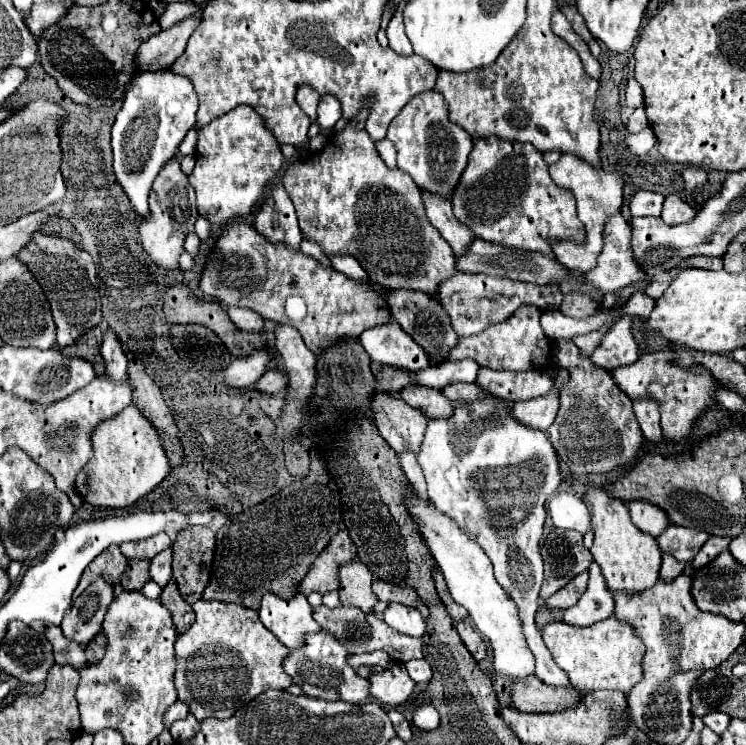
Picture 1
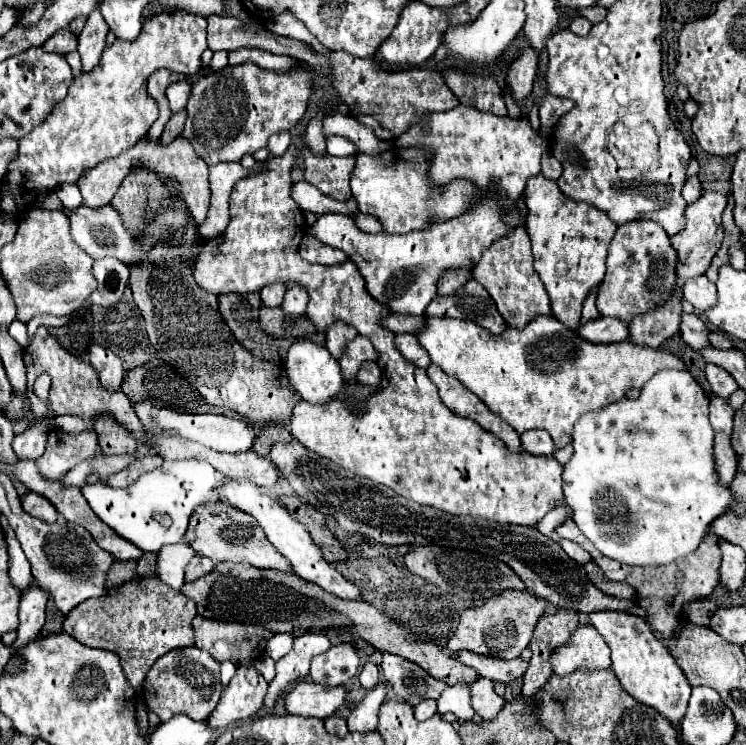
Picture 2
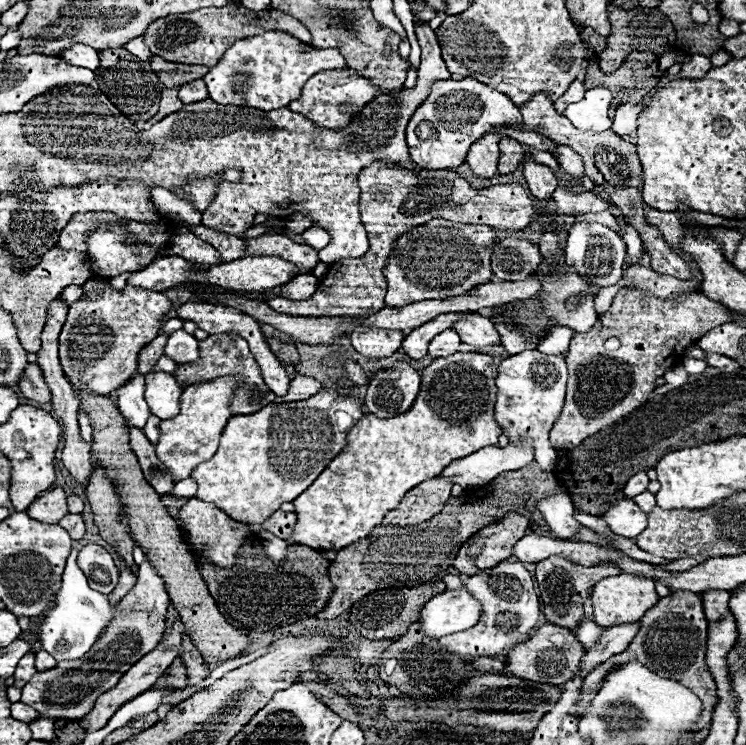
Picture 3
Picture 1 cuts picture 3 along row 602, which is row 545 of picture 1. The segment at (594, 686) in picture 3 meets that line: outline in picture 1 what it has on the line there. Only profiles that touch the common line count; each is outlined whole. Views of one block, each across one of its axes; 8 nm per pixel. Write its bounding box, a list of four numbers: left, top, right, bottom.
[656,524,710,562]

